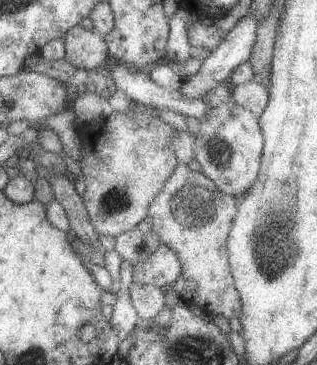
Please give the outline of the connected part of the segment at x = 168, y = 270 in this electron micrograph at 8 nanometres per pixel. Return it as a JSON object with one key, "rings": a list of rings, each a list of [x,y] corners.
{"rings":[[[159,245],[146,262],[133,264],[135,273],[133,279],[138,284],[148,284],[157,287],[173,284],[180,276],[182,265],[179,256],[171,248]]]}

